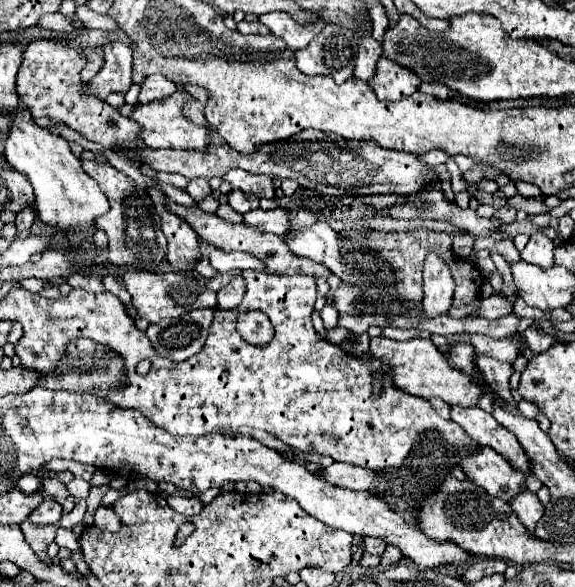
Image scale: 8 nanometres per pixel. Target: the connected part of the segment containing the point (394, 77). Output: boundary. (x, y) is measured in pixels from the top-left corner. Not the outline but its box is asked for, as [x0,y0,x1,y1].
[367,57,419,101]

